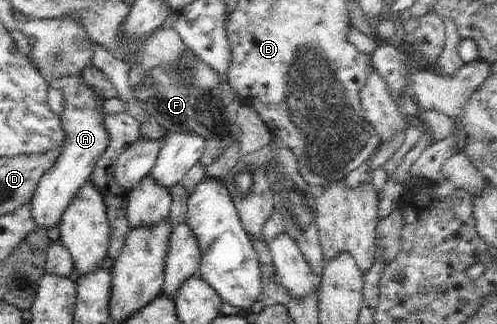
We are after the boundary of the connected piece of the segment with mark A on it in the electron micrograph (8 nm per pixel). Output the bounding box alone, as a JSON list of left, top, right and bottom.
[31,74,112,229]

